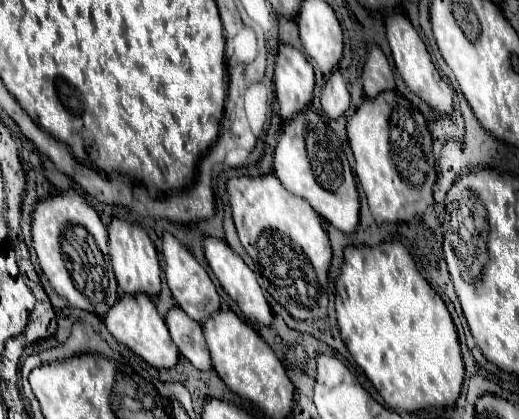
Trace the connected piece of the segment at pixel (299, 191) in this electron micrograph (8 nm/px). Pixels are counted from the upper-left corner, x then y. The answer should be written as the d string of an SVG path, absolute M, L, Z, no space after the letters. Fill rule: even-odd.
M315 107L303 109L279 129L273 169L287 191L309 201L309 205L343 233L353 233L359 223L359 193L341 141Z

